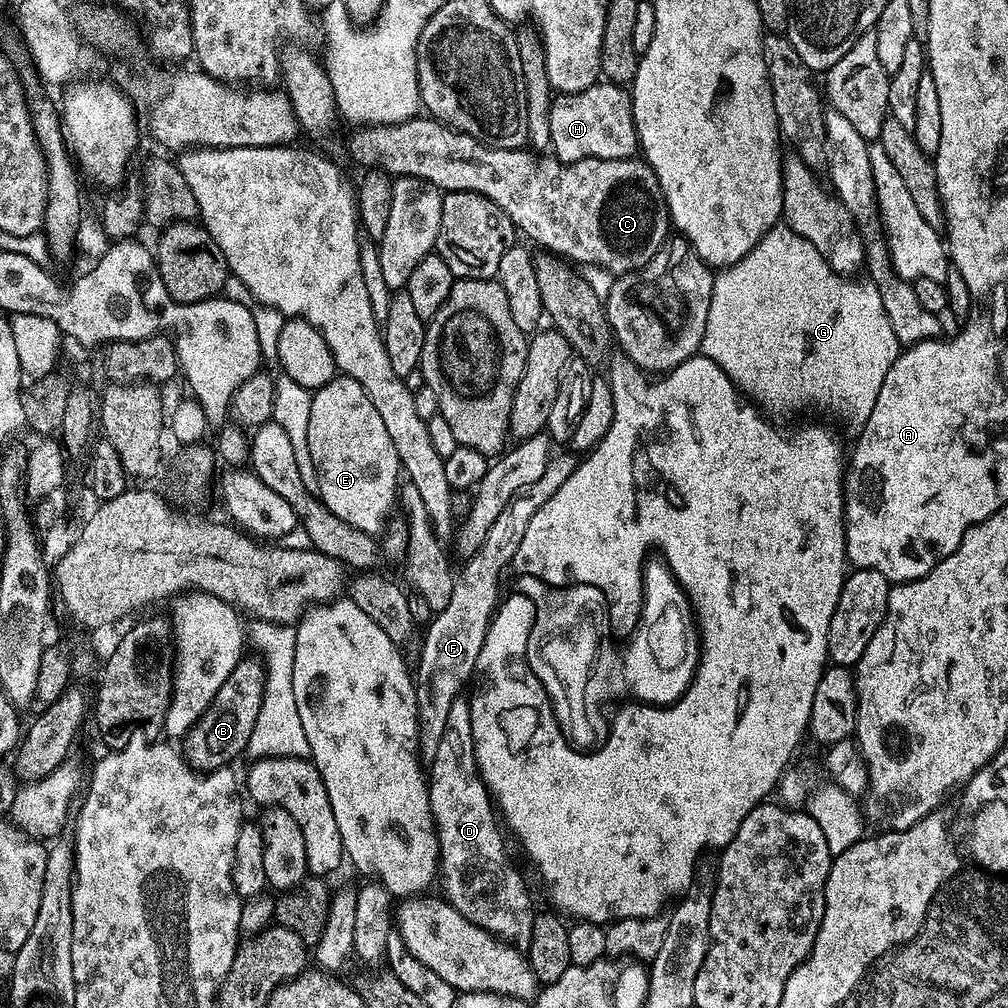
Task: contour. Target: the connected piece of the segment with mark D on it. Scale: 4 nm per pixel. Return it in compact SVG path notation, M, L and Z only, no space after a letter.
M448 752L448 756L440 756L440 760L433 760L427 769L426 779L428 781L428 797L430 798L430 808L432 810L432 822L436 830L436 837L440 843L440 867L438 869L438 876L442 884L444 880L443 899L452 904L454 910L458 911L459 914L464 915L465 918L478 927L482 927L486 931L491 932L493 936L499 937L501 940L515 942L520 946L527 945L528 939L532 936L532 917L534 915L532 896L528 893L528 888L524 885L524 880L520 877L519 870L508 861L508 852L504 849L503 838L500 837L501 825L498 823L498 816L494 811L494 801L488 791L488 787L484 785L484 781L478 784L464 784L464 776L460 776L460 764L456 764L456 752Z

